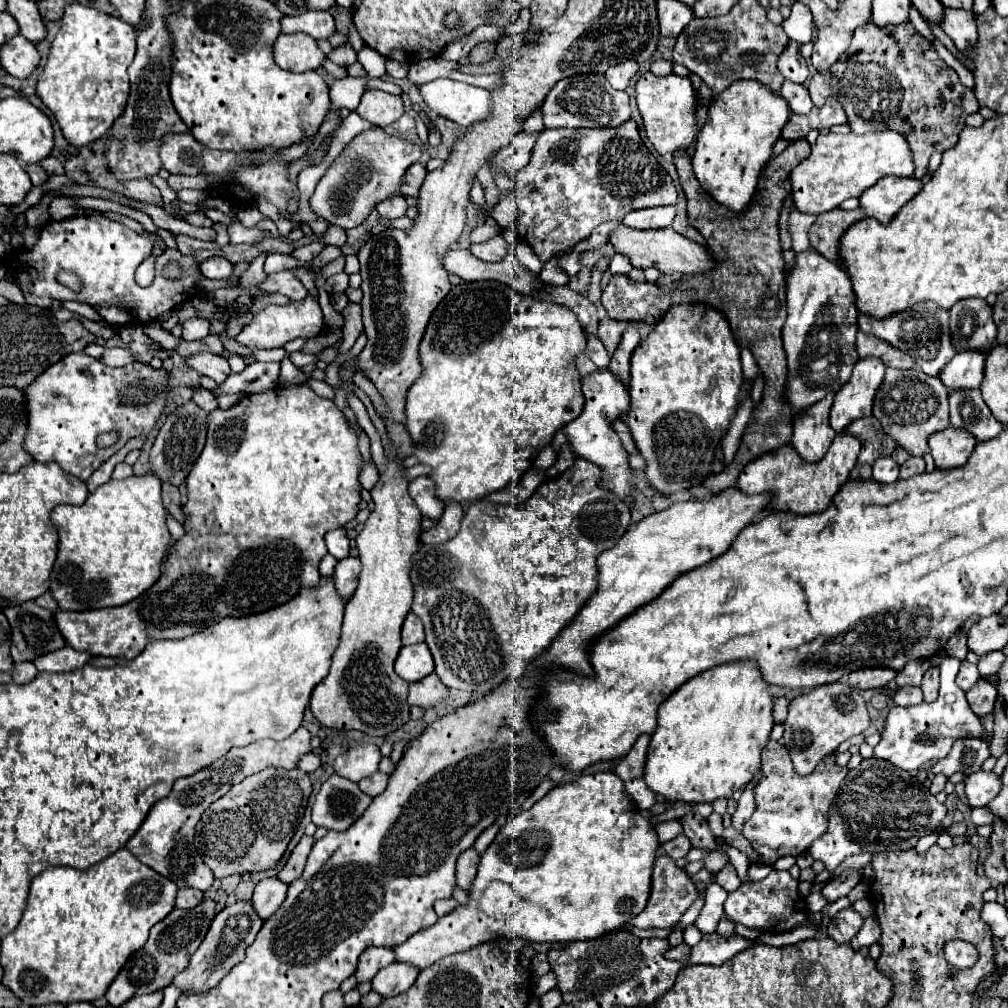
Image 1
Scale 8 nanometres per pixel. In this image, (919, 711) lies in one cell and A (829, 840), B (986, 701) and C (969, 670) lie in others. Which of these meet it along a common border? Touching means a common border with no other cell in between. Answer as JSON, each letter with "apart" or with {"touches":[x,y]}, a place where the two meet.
{"A":{"touches":[892,763]},"B":{"touches":[970,707]},"C":{"touches":[956,677]}}

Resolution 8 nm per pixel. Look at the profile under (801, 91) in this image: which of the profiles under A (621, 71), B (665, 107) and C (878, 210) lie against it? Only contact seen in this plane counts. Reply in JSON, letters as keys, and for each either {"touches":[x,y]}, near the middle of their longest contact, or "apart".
{"A":"apart","B":"apart","C":"apart"}

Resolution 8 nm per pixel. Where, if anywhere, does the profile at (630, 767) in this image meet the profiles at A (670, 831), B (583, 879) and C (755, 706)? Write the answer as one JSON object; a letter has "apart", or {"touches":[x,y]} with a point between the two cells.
{"A":"apart","B":{"touches":[618,776]},"C":{"touches":[646,755]}}

